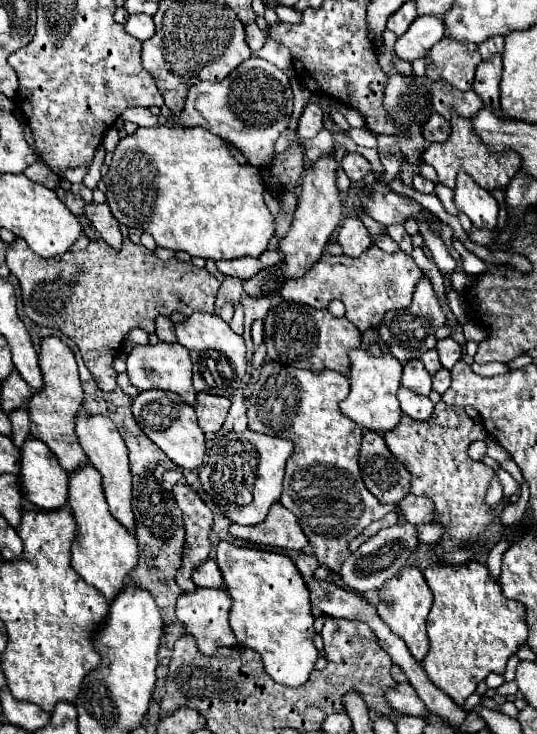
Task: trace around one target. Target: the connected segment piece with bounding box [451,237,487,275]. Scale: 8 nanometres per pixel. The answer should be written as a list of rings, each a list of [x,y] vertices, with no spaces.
[[[451,239],[453,243],[453,249],[459,251],[460,256],[464,262],[463,269],[466,273],[471,275],[477,275],[487,271],[487,264],[475,256],[472,252],[465,249],[465,245],[459,241],[459,239]]]

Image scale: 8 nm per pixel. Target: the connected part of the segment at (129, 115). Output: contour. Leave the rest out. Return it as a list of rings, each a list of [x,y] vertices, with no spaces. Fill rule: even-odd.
[[[127,107],[121,115],[123,121],[131,121],[139,127],[153,127],[157,125],[157,117],[147,107]]]

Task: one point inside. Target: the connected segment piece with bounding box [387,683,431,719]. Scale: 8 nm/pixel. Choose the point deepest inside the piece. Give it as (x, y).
(403, 698)

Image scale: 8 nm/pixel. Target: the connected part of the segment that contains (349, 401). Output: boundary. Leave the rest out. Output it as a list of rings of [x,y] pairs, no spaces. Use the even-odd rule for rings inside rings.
[[[351,349],[349,359],[351,359],[351,367],[349,367],[347,377],[351,383],[351,391],[347,399],[339,403],[341,411],[349,419],[353,419],[357,425],[361,425],[363,429],[371,429],[377,433],[393,429],[403,415],[399,409],[399,401],[397,401],[397,391],[401,387],[401,371],[403,371],[401,363],[391,353],[373,357],[365,349]]]

